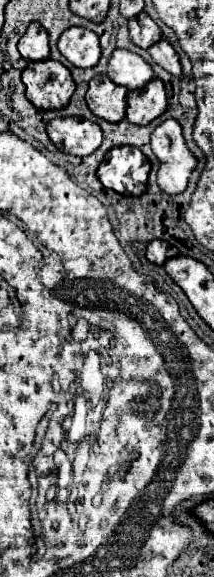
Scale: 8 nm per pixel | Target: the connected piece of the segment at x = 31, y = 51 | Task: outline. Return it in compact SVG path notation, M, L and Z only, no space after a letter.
M32 23L24 37L18 41L18 51L26 61L38 61L50 57L50 47L48 47L48 33L42 25Z

